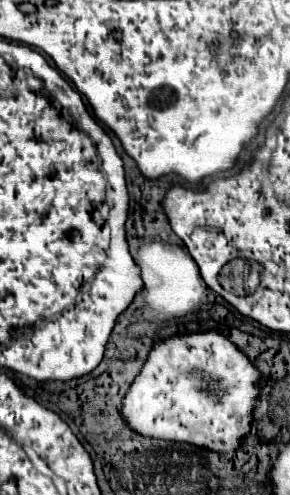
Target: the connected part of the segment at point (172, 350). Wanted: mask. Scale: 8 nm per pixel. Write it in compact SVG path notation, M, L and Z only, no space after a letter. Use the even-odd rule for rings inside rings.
M220 332L174 336L154 344L138 380L124 398L122 416L132 430L144 436L232 452L250 430L252 408L260 392L258 378L258 368Z

